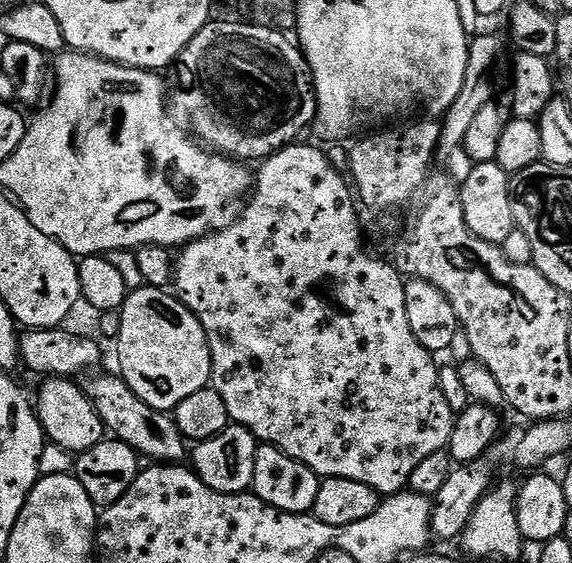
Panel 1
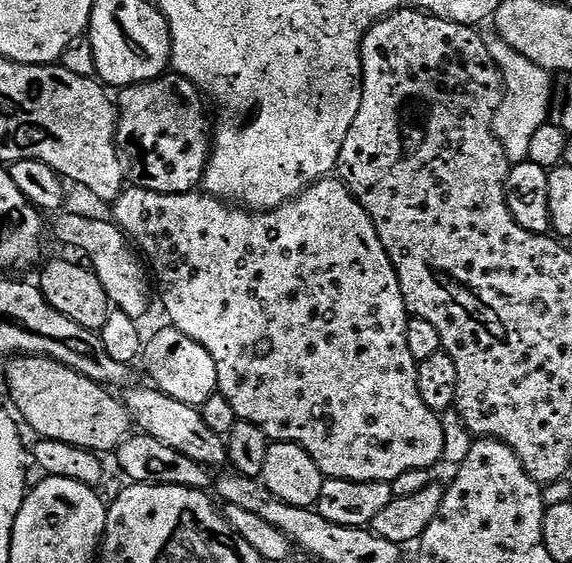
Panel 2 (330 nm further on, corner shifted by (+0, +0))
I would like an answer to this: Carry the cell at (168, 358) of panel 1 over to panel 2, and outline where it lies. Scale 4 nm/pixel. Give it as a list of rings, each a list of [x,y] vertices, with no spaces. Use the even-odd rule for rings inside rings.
[[[165,326],[161,332],[143,341],[142,363],[153,385],[178,402],[193,406],[205,404],[218,392],[218,370],[214,358],[194,338],[186,338],[178,329]]]

